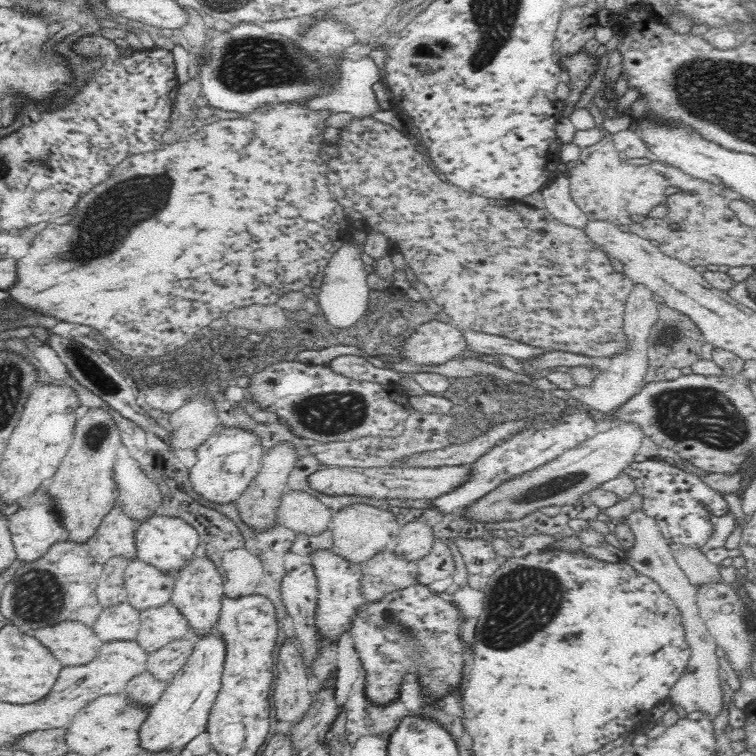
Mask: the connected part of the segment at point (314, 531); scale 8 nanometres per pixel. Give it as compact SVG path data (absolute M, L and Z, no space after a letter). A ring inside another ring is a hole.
M287 489L282 495L280 506L276 510L277 522L286 528L293 530L294 533L306 534L308 536L317 536L329 530L330 520L333 516L331 507L326 507L320 499L299 490Z

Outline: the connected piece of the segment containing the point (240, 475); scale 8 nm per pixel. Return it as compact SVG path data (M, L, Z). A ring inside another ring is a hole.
M224 427L219 431L198 446L197 464L189 470L189 479L194 492L200 494L202 498L216 504L228 504L240 498L260 471L264 448L260 439L250 431L236 427Z

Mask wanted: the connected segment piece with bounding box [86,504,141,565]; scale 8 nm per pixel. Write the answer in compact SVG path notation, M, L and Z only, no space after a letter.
M116 504L100 522L96 535L86 541L88 552L100 565L112 557L136 559L136 536L140 526L139 521L128 518Z

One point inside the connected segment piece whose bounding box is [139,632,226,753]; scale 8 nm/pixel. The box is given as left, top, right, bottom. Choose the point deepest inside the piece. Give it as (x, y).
(181, 713)

